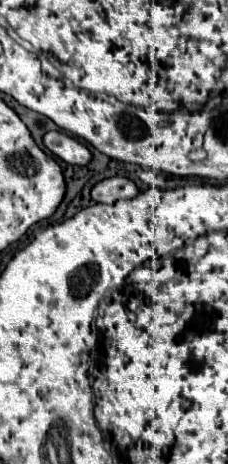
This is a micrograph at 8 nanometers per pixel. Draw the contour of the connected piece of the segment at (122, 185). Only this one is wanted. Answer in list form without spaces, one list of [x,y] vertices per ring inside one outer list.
[[[126,177],[104,179],[92,189],[92,199],[96,203],[116,203],[118,199],[132,199],[134,195],[138,195],[138,187]]]

